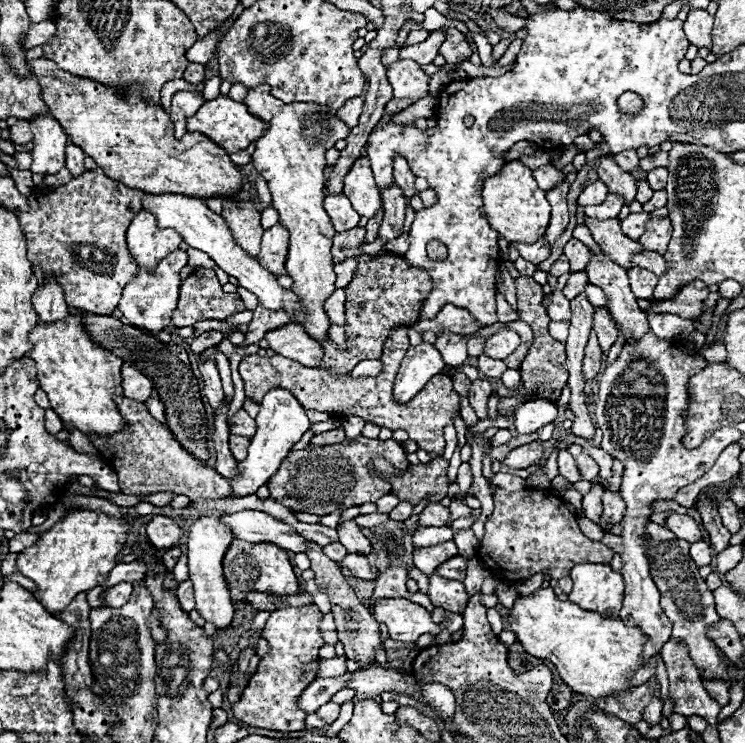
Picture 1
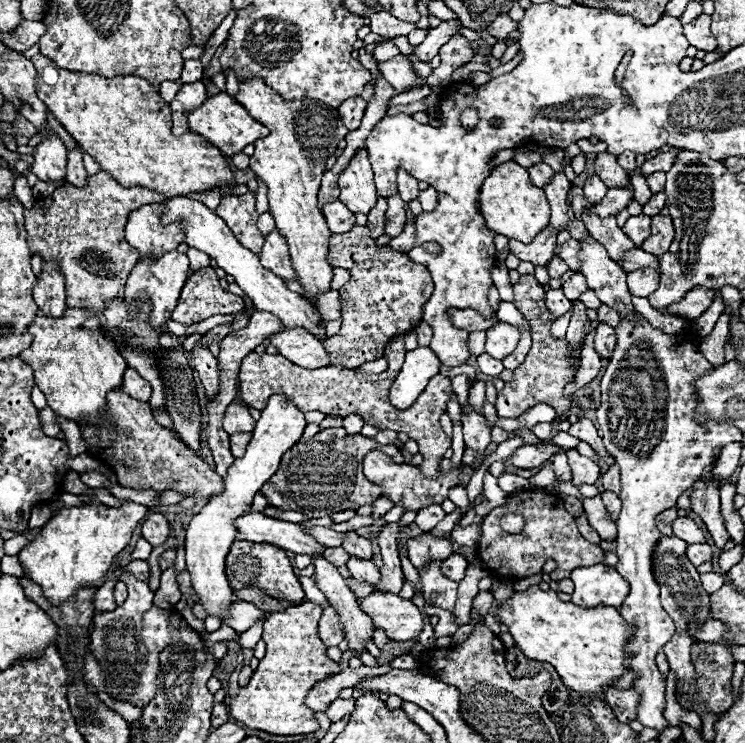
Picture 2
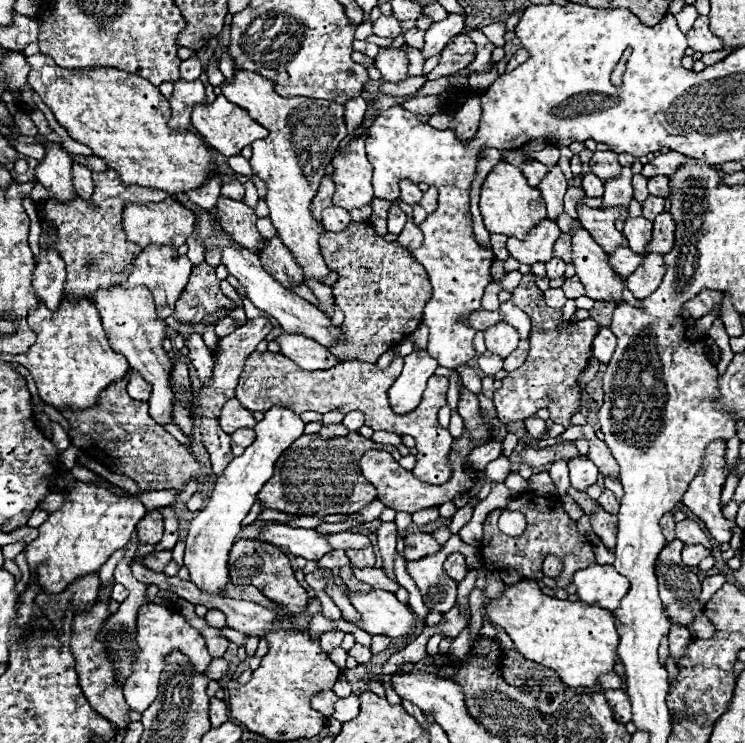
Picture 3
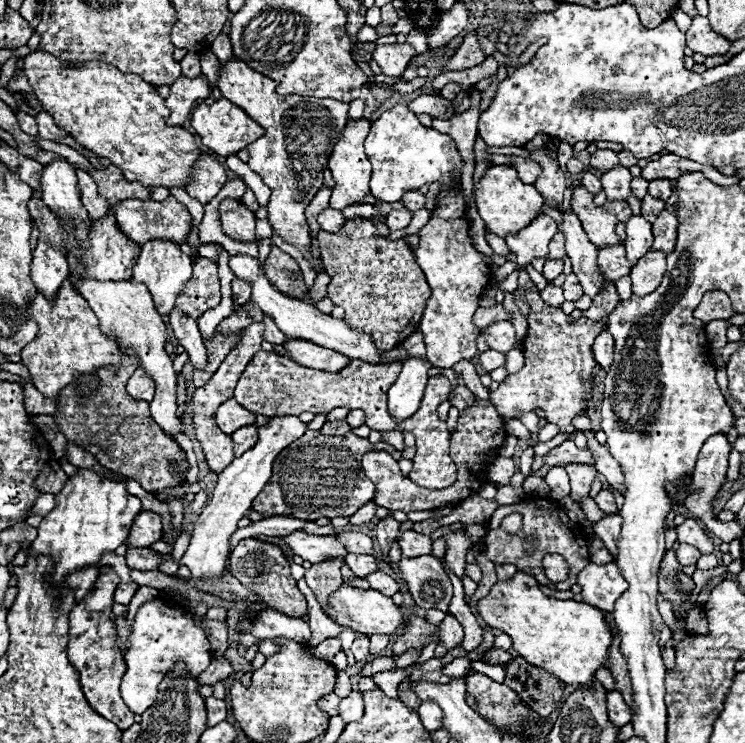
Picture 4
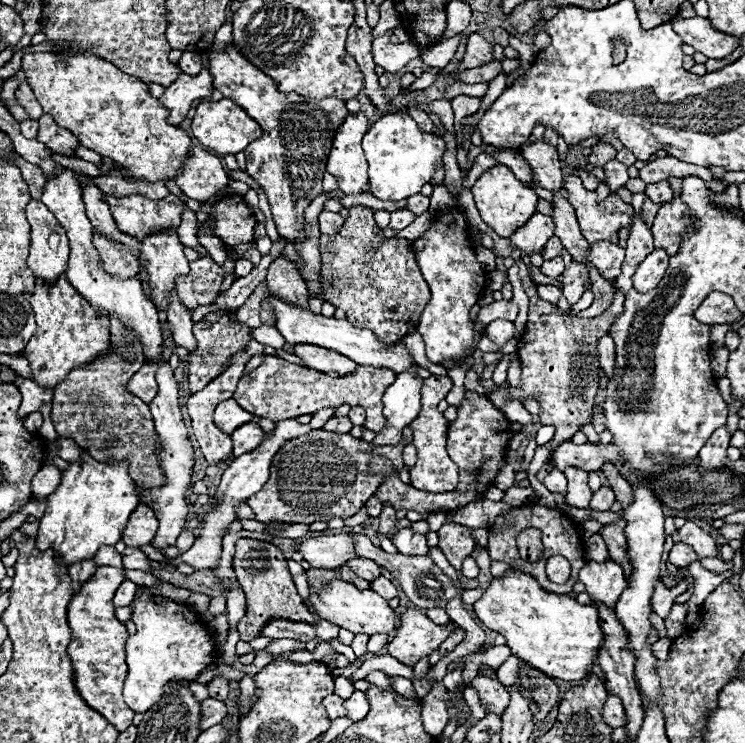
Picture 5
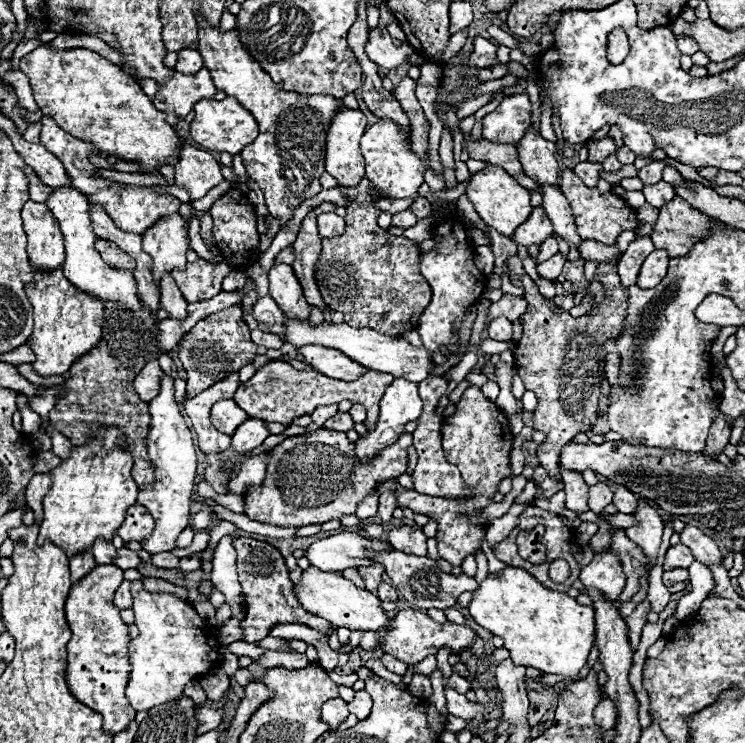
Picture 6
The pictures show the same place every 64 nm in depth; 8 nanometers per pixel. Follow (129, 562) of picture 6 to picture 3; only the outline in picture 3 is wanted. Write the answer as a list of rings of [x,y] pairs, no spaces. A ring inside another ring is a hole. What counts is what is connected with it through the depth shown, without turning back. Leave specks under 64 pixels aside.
[[[162,550],[162,552],[152,552],[146,558],[134,558],[134,562],[142,562],[144,566],[148,566],[154,572],[162,572],[164,566],[172,560],[172,552],[170,550]]]

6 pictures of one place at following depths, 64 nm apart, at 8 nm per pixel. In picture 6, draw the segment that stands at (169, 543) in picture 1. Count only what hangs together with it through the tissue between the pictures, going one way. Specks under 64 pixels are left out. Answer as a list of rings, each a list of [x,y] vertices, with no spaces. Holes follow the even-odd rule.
[[[134,504],[132,508],[128,508],[124,524],[118,528],[118,536],[122,536],[124,542],[142,542],[146,536],[150,536],[152,530],[154,518],[150,516],[150,512],[146,512],[146,508],[142,508],[140,504]]]

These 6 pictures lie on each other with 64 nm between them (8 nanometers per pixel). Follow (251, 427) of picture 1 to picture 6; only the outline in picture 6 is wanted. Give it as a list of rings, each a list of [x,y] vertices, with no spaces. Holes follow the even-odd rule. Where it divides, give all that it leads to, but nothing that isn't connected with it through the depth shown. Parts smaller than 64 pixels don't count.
[[[230,398],[230,400],[216,402],[212,406],[210,418],[220,432],[232,436],[234,428],[238,428],[238,424],[242,424],[242,420],[248,420],[250,416],[246,416],[246,412],[242,412],[242,408],[238,408],[238,404],[234,404],[234,400]]]

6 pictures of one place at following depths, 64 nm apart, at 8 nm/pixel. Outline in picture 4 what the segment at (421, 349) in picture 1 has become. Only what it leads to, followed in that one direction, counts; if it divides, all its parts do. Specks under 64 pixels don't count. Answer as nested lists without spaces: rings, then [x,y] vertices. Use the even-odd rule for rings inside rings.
[[[406,358],[398,380],[388,390],[388,410],[394,418],[410,418],[422,400],[424,386],[428,382],[428,370],[432,364],[422,358]]]

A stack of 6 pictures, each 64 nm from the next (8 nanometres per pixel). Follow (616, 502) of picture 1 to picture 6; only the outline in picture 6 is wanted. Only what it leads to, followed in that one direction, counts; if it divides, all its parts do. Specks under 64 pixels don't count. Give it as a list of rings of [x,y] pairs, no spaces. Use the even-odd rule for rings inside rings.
[[[598,482],[596,486],[590,486],[588,504],[590,504],[590,510],[592,510],[592,512],[602,514],[602,510],[604,510],[608,504],[612,504],[612,490],[610,490],[604,482]]]

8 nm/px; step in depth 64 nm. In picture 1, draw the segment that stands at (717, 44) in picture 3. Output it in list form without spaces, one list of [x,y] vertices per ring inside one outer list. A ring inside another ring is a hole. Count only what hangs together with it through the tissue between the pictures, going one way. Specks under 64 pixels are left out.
[[[690,10],[688,18],[684,20],[684,32],[690,40],[690,44],[698,48],[710,48],[712,46],[712,22],[714,16],[706,10]]]

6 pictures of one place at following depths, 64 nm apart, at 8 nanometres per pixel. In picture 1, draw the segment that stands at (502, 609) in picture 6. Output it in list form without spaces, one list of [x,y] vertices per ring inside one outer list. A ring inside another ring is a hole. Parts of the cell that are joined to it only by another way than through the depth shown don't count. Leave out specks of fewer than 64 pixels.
[[[542,588],[532,596],[520,596],[512,610],[508,610],[510,628],[516,634],[518,642],[524,646],[524,650],[536,658],[550,660],[558,672],[560,678],[574,690],[592,698],[608,698],[610,694],[618,694],[624,690],[630,690],[630,678],[642,668],[642,642],[646,642],[646,636],[638,632],[638,628],[628,628],[620,618],[606,618],[598,612],[582,610],[578,604],[562,602],[556,598],[552,588]]]

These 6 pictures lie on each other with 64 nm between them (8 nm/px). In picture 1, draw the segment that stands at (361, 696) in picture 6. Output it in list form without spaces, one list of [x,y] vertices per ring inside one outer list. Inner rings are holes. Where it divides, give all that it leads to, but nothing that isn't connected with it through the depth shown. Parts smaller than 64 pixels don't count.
[[[328,702],[322,708],[318,708],[318,718],[322,718],[326,724],[332,724],[338,718],[338,712],[340,712],[340,704]]]

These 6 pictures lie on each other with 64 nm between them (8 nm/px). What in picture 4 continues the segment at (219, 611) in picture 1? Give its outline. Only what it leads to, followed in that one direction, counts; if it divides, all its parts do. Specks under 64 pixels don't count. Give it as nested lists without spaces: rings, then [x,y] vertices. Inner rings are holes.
[[[274,416],[268,420],[270,420],[268,424],[258,426],[260,438],[254,444],[254,448],[246,450],[240,458],[234,458],[232,464],[228,464],[224,472],[218,474],[214,494],[204,506],[198,520],[194,522],[188,550],[180,560],[175,560],[179,565],[188,566],[192,570],[192,578],[196,580],[218,578],[224,574],[228,564],[228,554],[230,554],[230,536],[238,530],[238,522],[244,518],[246,510],[252,508],[252,500],[270,480],[274,458],[278,456],[278,452],[282,452],[282,448],[286,448],[286,444],[292,444],[307,430],[306,424],[300,422],[298,416]]]

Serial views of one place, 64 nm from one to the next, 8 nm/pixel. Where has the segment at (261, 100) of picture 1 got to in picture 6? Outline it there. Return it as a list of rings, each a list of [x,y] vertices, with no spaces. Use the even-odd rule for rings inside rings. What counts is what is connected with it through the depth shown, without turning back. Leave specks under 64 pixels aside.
[[[200,20],[198,52],[204,58],[204,68],[212,74],[216,90],[236,98],[256,118],[260,134],[254,144],[246,146],[240,154],[248,176],[256,180],[264,192],[268,212],[280,220],[280,228],[286,228],[296,208],[322,190],[320,176],[324,172],[326,136],[334,114],[342,108],[342,100],[334,100],[334,96],[284,92],[282,82],[272,82],[260,64],[246,52],[236,30],[220,34],[218,28],[212,28]]]

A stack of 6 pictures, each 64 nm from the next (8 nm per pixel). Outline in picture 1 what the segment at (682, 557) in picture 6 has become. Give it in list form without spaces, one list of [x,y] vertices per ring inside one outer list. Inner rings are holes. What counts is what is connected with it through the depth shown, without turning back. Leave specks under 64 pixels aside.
[[[704,540],[694,542],[690,546],[690,554],[692,554],[692,560],[698,566],[708,566],[710,564],[710,546],[708,546],[708,542],[704,542]]]

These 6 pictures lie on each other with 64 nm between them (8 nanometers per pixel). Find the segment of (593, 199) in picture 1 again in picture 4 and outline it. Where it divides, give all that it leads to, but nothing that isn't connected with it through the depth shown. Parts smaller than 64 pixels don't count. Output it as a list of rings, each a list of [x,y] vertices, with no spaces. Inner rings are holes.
[[[586,172],[586,174],[582,176],[582,180],[580,180],[580,182],[588,188],[588,192],[590,192],[590,194],[598,194],[598,192],[602,190],[600,178],[598,178],[598,176],[594,176],[594,174],[590,174],[590,172]]]

